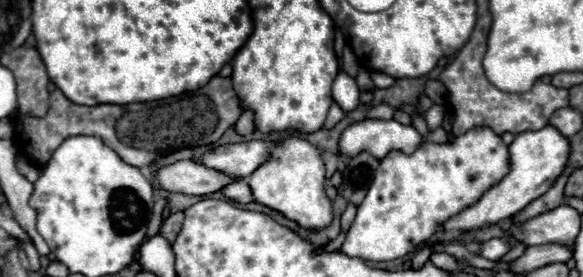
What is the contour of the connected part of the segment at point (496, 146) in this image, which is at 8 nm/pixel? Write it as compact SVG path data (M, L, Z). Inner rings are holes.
M488 127L472 129L456 137L452 143L438 145L438 143L426 141L412 155L390 151L380 161L376 177L368 189L368 195L358 205L356 219L348 229L346 241L340 247L340 251L346 253L348 257L360 257L364 261L392 261L392 259L404 257L420 243L426 243L428 237L434 233L436 225L456 215L456 211L462 211L464 207L468 207L468 203L476 203L476 199L488 187L492 187L492 183L498 183L506 173L508 173L508 145L504 145L500 135L496 135L494 131L488 131Z

